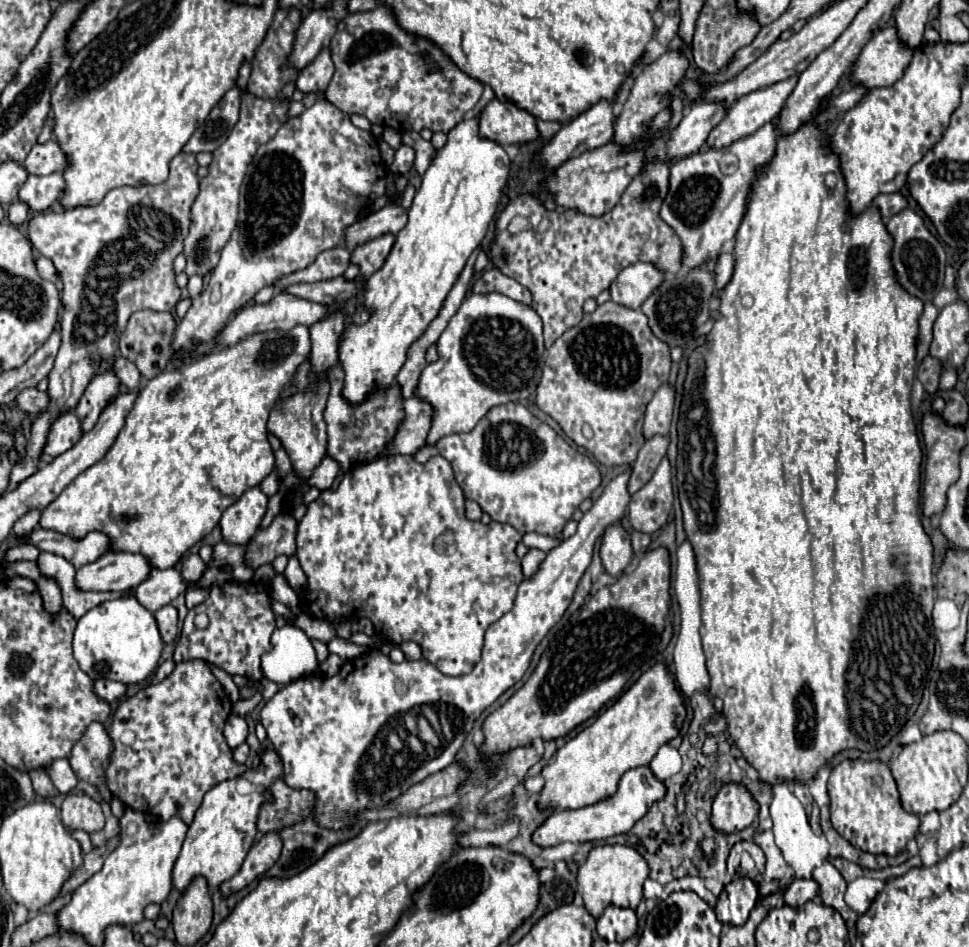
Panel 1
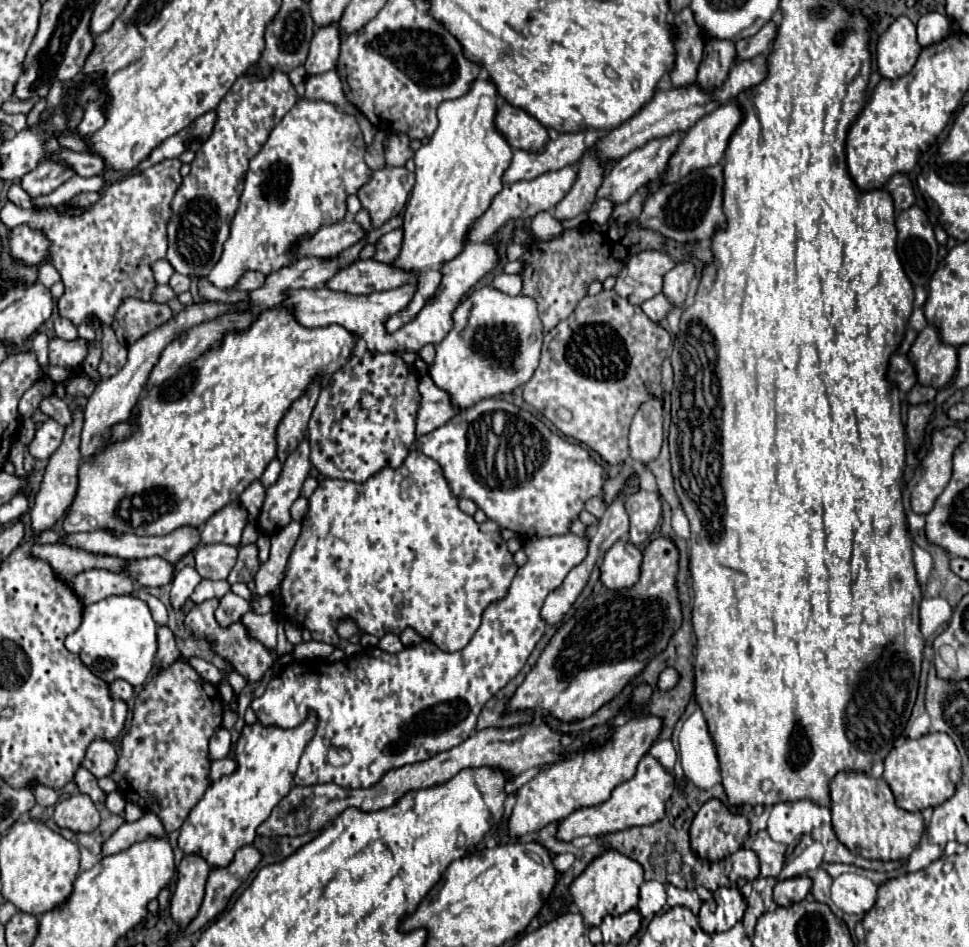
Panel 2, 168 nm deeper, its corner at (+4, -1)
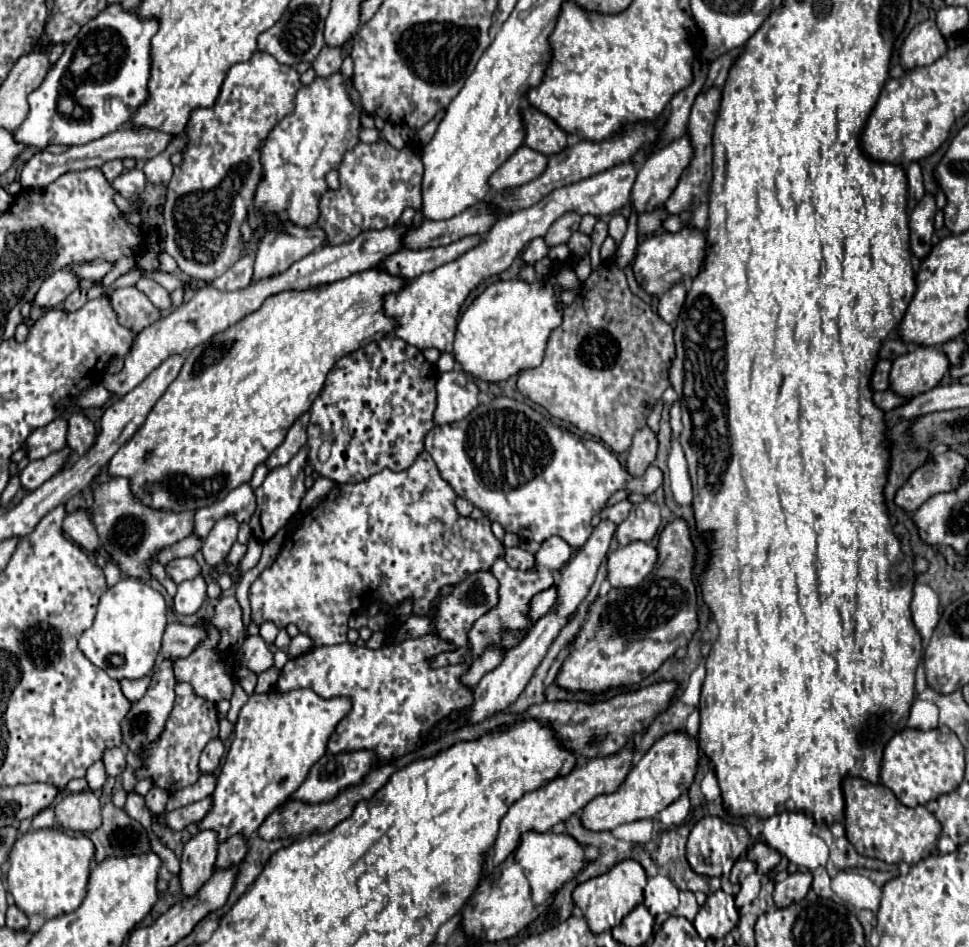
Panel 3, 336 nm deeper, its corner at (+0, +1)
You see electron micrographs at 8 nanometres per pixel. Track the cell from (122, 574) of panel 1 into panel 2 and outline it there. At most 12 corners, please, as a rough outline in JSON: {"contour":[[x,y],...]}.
{"contour":[[162,557],[132,561],[126,573],[146,587],[164,587],[174,565]]}

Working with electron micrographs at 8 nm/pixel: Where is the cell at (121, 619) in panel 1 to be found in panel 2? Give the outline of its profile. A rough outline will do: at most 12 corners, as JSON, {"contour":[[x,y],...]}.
{"contour":[[146,601],[84,607],[66,649],[106,683],[142,687],[158,625]]}

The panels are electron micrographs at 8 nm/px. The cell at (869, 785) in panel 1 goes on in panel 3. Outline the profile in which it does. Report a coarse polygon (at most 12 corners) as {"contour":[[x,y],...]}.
{"contour":[[846,777],[846,839],[864,857],[918,863],[940,823],[886,785]]}

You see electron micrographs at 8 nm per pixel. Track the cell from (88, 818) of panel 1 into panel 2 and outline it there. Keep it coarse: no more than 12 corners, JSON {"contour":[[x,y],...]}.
{"contour":[[88,795],[56,803],[54,821],[76,833],[98,827],[100,813]]}

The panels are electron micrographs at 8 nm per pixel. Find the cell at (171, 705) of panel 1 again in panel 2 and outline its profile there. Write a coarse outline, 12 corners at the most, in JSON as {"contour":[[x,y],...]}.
{"contour":[[176,661],[136,697],[110,775],[166,833],[208,789],[222,697]]}

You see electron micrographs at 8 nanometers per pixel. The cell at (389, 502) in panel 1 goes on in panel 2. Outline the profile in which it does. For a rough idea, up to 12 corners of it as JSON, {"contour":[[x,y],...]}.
{"contour":[[410,451],[310,497],[274,605],[464,649],[516,563]]}

